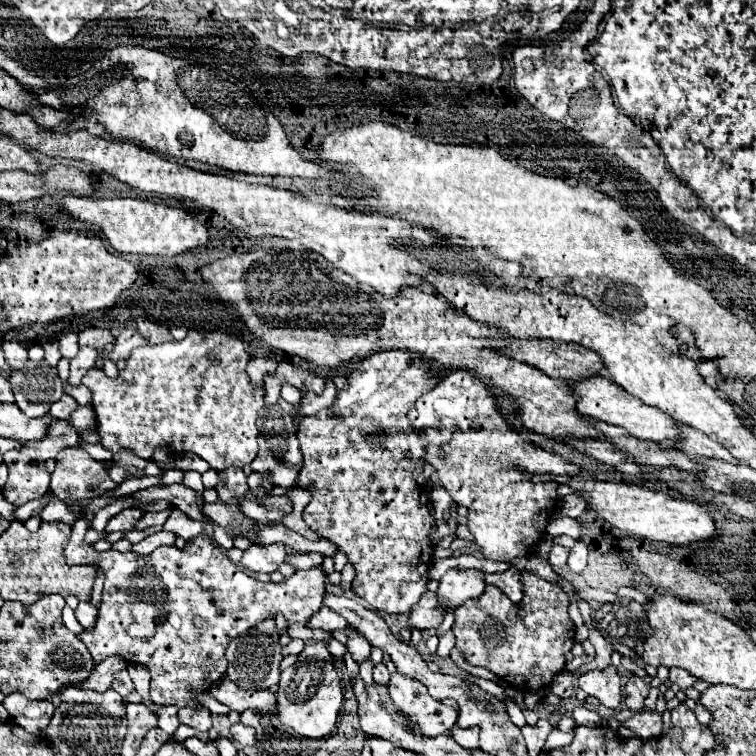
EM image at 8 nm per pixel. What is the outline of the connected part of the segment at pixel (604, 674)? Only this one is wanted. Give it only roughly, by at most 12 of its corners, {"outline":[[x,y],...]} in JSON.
{"outline":[[615,667],[579,675],[579,687],[605,707],[621,703],[621,679]]}

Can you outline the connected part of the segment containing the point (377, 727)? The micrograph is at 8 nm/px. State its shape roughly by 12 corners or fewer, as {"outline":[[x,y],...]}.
{"outline":[[351,679],[359,703],[359,723],[367,735],[389,739],[397,723],[405,727],[387,687],[365,687]]}

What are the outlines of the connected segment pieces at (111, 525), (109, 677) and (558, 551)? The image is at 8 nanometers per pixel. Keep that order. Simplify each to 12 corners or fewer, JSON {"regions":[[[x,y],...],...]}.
{"regions":[[[123,509],[109,519],[105,531],[129,531],[141,509]],[[93,673],[79,687],[99,693],[113,687],[113,673]],[[553,545],[549,563],[553,567],[565,567],[569,549]]]}

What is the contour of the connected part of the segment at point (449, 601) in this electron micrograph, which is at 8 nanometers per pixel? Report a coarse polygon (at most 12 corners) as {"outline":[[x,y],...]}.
{"outline":[[451,569],[439,581],[437,599],[453,613],[477,599],[485,583],[477,569]]}

